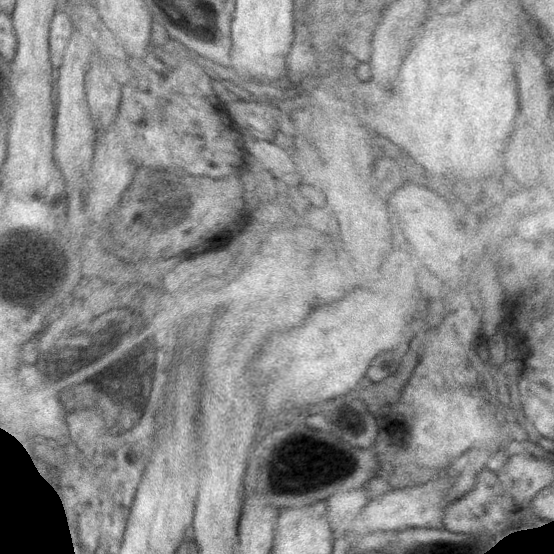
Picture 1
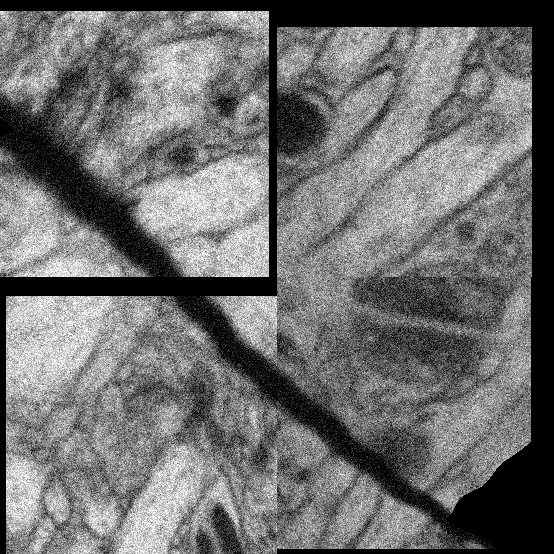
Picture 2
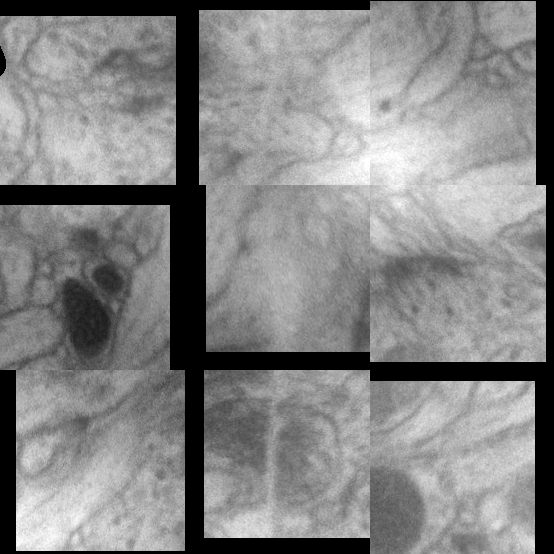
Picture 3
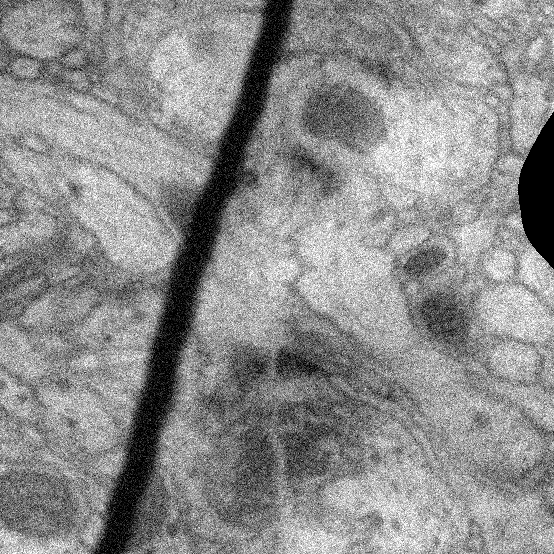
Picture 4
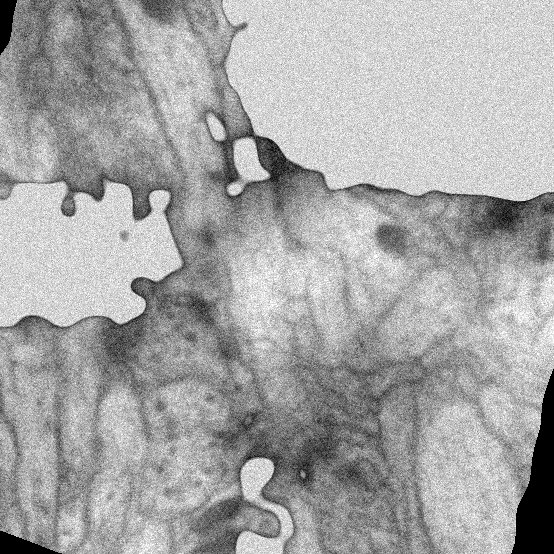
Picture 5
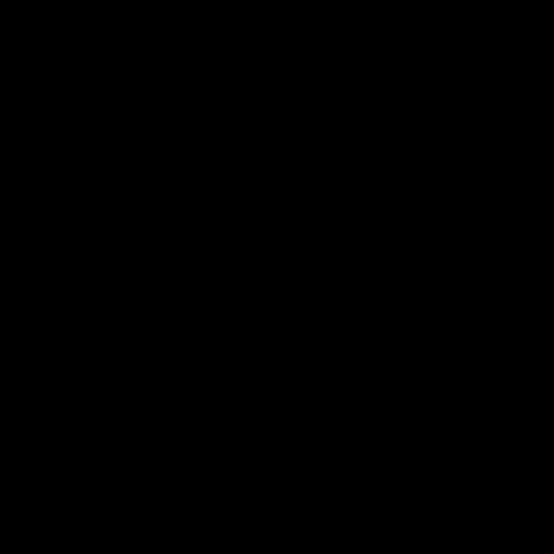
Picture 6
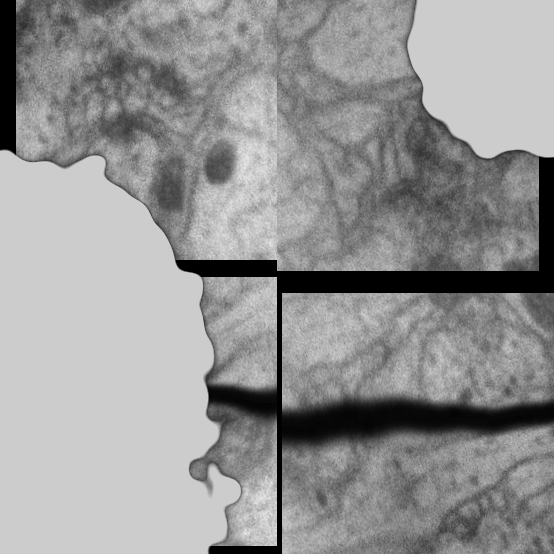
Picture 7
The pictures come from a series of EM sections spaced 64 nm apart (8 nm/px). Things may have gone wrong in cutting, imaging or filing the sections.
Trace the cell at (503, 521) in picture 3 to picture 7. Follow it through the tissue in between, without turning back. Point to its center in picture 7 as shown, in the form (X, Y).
(531, 476)

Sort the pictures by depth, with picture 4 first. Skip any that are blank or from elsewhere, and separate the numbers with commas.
4, 3, 1, 2, 5, 7

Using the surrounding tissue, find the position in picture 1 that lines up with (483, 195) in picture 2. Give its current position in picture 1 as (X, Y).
(135, 489)

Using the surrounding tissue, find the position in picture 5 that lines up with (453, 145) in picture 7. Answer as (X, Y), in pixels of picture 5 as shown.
(350, 502)

